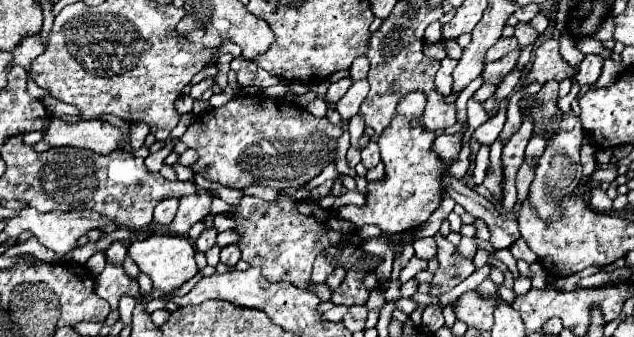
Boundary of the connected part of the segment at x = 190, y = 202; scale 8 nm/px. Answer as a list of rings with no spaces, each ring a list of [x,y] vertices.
[[[206,192],[182,198],[178,214],[176,214],[176,220],[168,226],[168,230],[172,234],[186,236],[192,224],[200,222],[202,218],[206,218],[210,214],[210,204],[212,204],[212,196],[206,194]]]

